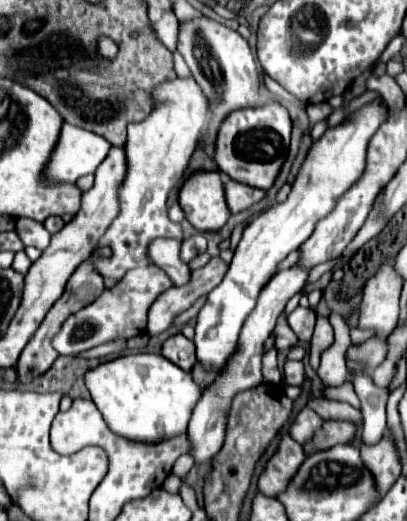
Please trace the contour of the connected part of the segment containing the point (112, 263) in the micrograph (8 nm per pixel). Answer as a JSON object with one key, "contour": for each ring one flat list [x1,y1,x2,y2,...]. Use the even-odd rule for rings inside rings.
{"contour":[[175,79,161,83,153,95,159,103,151,115,145,121,131,123,127,127,127,173,119,187,119,215,113,219,89,255,93,269,97,269,97,273,105,279,121,281,131,267,155,265,149,257,149,245,155,239,185,239,183,227,173,223,167,215,167,199,171,189,179,187,183,181,201,129,207,125,207,101,195,79],[103,247,111,249,109,257,97,255,97,251]]}

